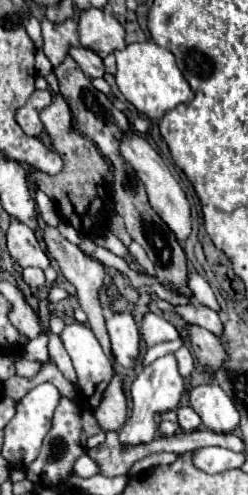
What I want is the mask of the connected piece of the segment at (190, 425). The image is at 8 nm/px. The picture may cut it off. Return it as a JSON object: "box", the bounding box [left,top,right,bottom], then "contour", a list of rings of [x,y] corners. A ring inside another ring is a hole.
{"box":[177,406,201,432],"contour":[[[191,406],[177,408],[177,416],[179,416],[179,426],[181,426],[183,432],[193,432],[201,426],[201,418]]]}

